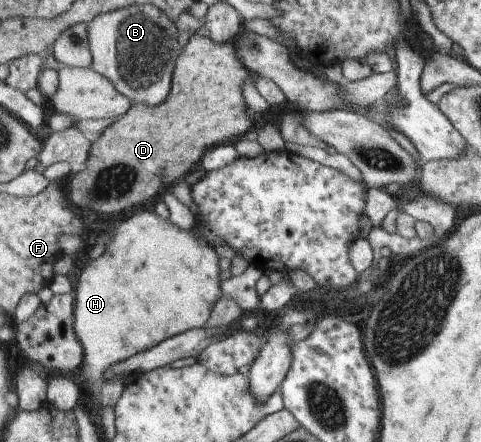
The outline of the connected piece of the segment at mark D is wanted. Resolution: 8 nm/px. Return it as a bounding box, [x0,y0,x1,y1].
[67,34,257,215]

